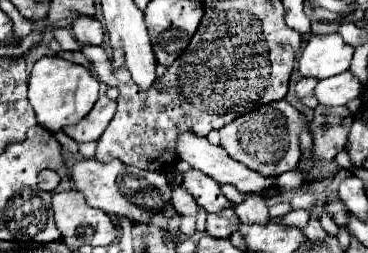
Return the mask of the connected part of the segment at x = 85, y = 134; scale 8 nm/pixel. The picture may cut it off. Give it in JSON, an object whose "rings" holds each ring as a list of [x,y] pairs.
{"rings":[[[101,96],[93,110],[83,118],[79,120],[77,124],[71,124],[71,126],[65,126],[63,132],[73,138],[75,142],[93,142],[93,140],[99,140],[99,136],[105,132],[107,124],[111,122],[113,114],[115,114],[115,106],[117,102],[107,98],[107,96]]]}

